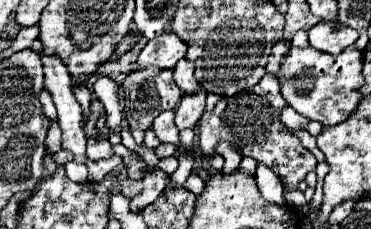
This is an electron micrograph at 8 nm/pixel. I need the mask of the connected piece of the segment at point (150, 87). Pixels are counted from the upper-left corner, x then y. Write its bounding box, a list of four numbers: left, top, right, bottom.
[122,67,182,129]

